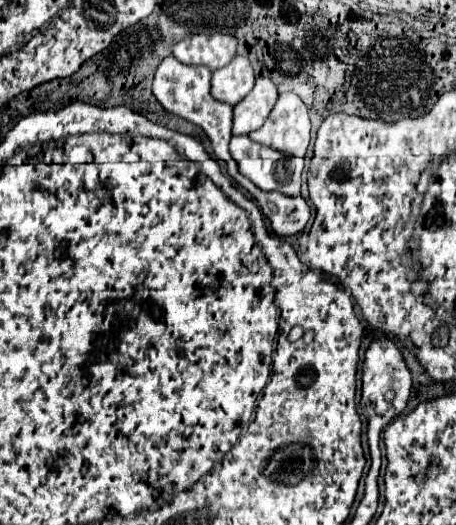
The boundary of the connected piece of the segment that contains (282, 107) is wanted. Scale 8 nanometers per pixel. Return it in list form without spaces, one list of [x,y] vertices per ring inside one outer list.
[[[281,93],[267,121],[249,133],[249,137],[285,155],[305,157],[309,145],[309,129],[311,123],[305,103],[295,93]]]

